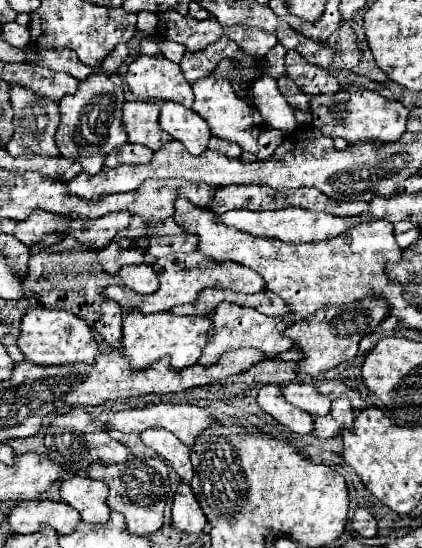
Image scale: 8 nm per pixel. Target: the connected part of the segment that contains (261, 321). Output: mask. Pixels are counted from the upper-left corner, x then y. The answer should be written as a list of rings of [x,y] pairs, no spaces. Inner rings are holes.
[[[222,302],[214,310],[210,322],[214,326],[208,330],[208,346],[204,348],[204,354],[198,360],[202,366],[214,364],[224,352],[230,352],[230,350],[236,350],[236,348],[246,348],[246,346],[262,350],[268,356],[275,356],[293,348],[293,342],[282,332],[286,330],[286,326],[290,326],[294,322],[294,316],[272,318],[272,316],[260,314],[254,308],[236,306],[232,302]]]

